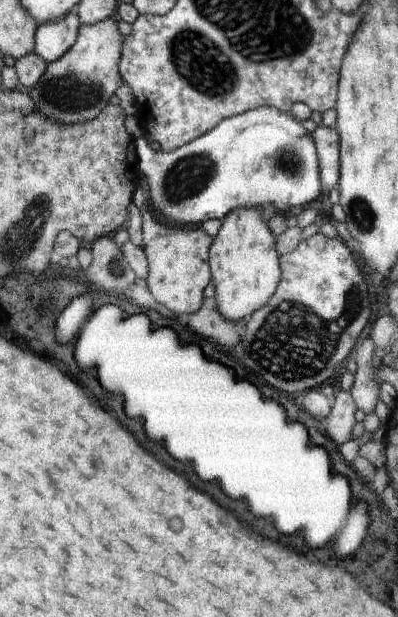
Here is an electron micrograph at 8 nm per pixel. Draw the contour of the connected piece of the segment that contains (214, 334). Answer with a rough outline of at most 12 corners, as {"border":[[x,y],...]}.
{"border":[[214,297],[189,316],[190,330],[212,344],[240,342],[236,323],[227,321]]}

